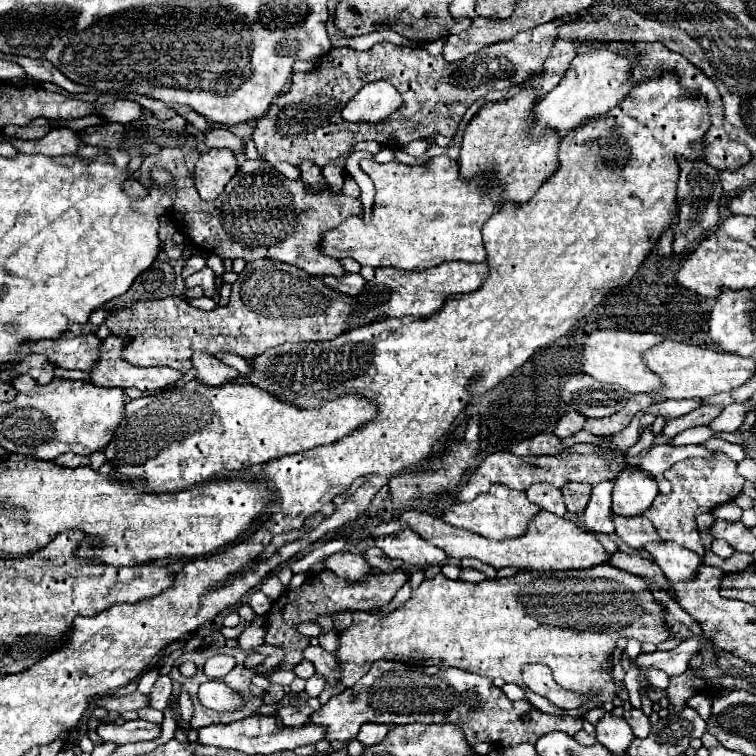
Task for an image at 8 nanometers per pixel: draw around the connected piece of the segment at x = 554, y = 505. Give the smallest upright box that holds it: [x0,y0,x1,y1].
[527,483,567,517]

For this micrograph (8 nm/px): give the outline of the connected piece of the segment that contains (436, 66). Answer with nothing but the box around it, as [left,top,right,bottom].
[253,21,563,167]

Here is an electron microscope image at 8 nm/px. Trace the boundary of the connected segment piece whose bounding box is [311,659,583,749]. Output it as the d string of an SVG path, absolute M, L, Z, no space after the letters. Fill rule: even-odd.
M381 659L373 663L371 671L359 679L353 687L345 689L339 695L333 695L325 705L319 707L311 715L313 723L325 725L327 727L327 741L349 741L357 737L357 731L363 723L383 723L383 725L407 725L407 723L453 723L459 725L467 737L469 743L481 743L487 741L495 747L511 747L519 743L535 743L541 735L551 733L551 731L563 731L567 735L575 735L577 731L583 729L583 719L581 717L571 717L571 715L547 715L535 709L529 701L509 701L507 695L493 685L491 679L461 671L455 667L427 667L427 665L407 665L401 661L389 661Z

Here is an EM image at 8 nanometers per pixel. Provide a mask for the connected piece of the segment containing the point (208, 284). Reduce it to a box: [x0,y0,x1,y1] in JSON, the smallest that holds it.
[185,267,215,295]

